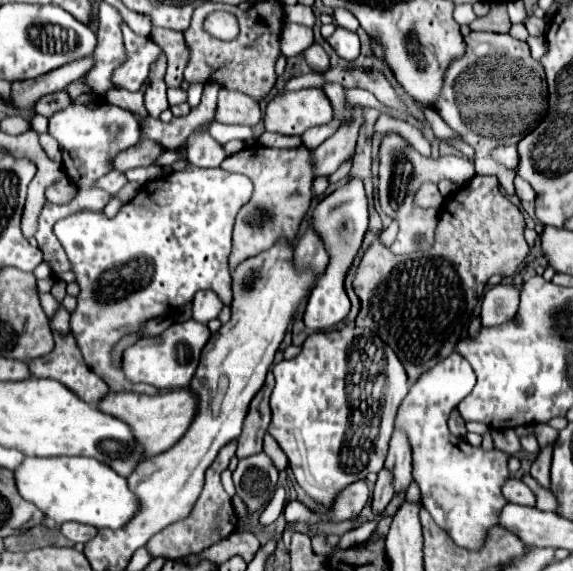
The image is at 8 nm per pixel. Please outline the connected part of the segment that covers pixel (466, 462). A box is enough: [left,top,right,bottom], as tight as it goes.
[396,352,510,550]

